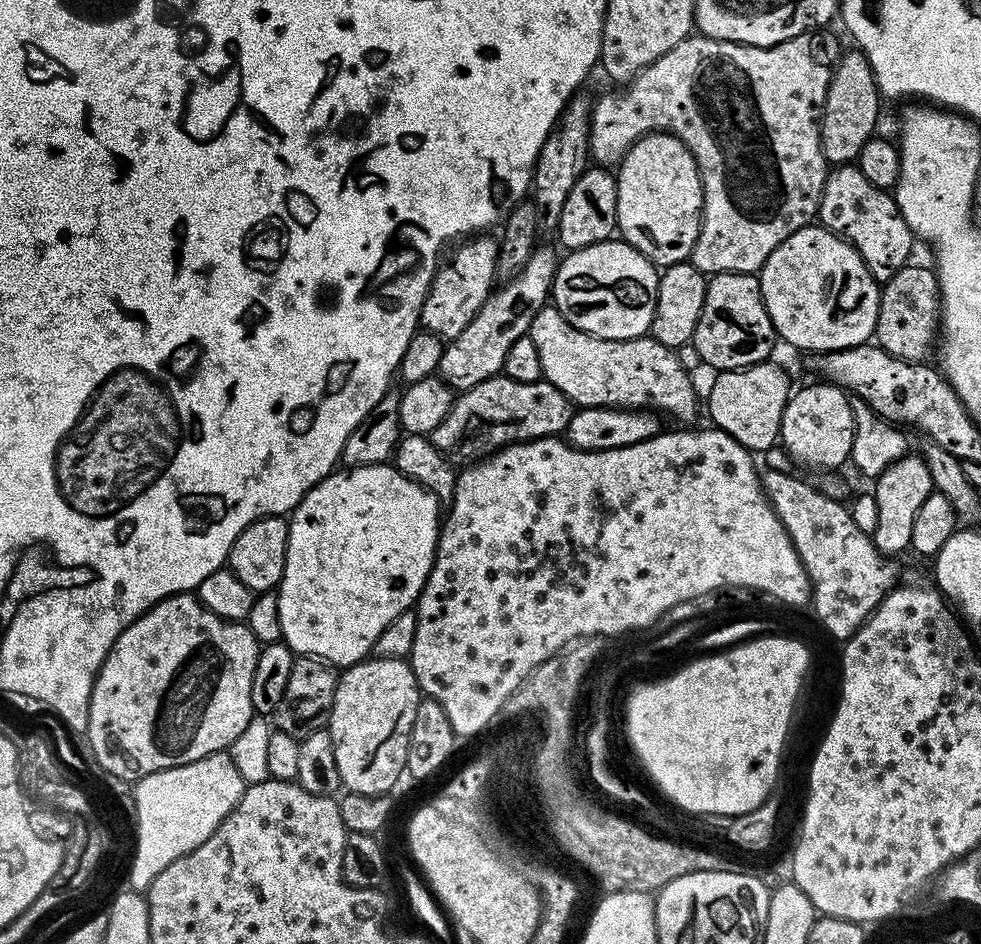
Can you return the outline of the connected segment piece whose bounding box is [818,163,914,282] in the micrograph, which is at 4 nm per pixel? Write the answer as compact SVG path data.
M855 163L841 164L829 171L822 190L818 220L858 250L862 262L866 262L870 274L878 282L894 278L894 274L909 263L914 233L906 226L906 218L902 218L898 210L895 195L874 186Z

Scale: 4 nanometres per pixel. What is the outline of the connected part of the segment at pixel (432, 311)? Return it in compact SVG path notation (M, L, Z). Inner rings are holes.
M476 234L456 246L452 257L448 261L445 259L437 267L420 311L419 327L440 337L444 342L458 338L458 334L462 334L462 330L470 326L498 280L496 259L500 253L500 245L495 239L491 240L488 234Z

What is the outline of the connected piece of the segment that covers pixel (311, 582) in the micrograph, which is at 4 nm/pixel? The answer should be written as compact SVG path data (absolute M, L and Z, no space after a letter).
M391 463L375 464L374 466L358 466L333 471L332 475L317 482L313 488L304 495L298 507L292 509L288 520L288 549L284 563L284 577L278 585L278 616L282 622L282 640L292 649L296 656L316 656L319 660L327 660L333 666L341 669L351 664L359 664L375 649L378 634L398 618L398 614L409 611L420 598L420 591L424 589L426 578L432 569L436 557L436 544L440 541L442 531L442 505L432 492L426 491L418 482L406 478Z

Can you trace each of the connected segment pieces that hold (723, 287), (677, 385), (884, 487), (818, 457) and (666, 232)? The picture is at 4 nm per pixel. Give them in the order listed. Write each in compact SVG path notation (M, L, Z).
M717 272L707 286L702 314L698 314L698 326L690 341L703 363L716 368L717 373L765 363L778 337L764 305L759 279L751 272Z
M546 306L542 310L538 310L538 314L534 314L534 322L530 322L528 336L534 342L534 347L538 350L538 362L542 362L542 370L540 371L541 377L549 380L554 386L558 386L558 390L562 390L562 394L566 394L566 398L571 400L573 405L579 406L580 408L631 408L633 410L655 410L657 413L669 412L674 419L681 420L681 422L684 423L681 425L692 426L697 423L697 421L695 422L696 388L692 385L691 380L693 377L688 370L682 368L675 351L666 346L662 346L662 342L653 340L651 335L639 336L633 340L603 340L602 338L591 336L582 330L578 330L555 308L555 306Z
M909 454L888 467L875 479L876 489L872 495L878 502L878 526L872 533L875 546L886 556L896 556L910 547L911 531L914 530L914 517L929 494L935 489L929 466L921 455Z
M815 382L800 388L789 395L786 410L782 414L779 443L793 461L805 464L808 468L836 468L839 464L847 465L852 454L852 402L849 393L836 384Z
M669 131L642 136L632 143L632 148L620 161L615 177L618 190L616 227L623 240L657 266L685 263L695 249L704 210L700 171L687 146Z

